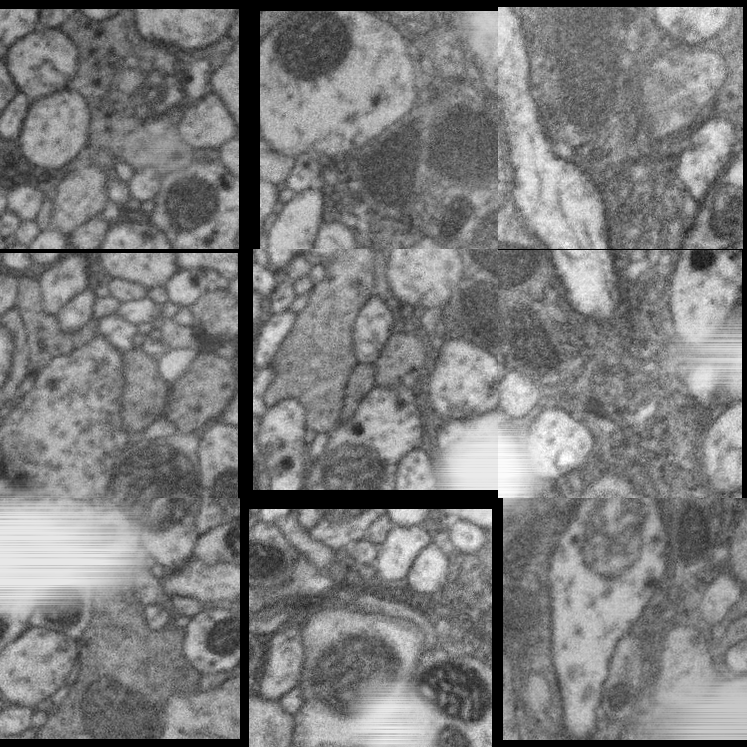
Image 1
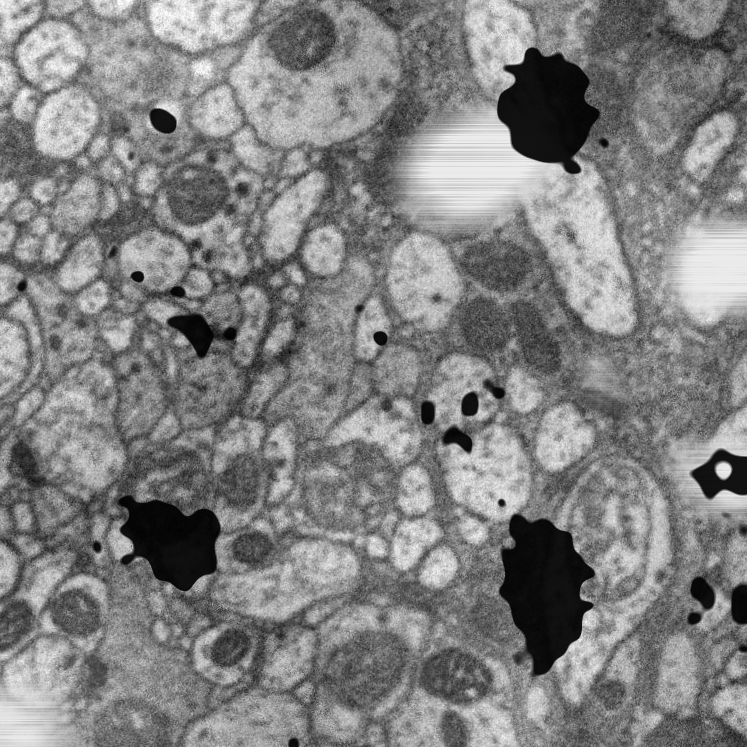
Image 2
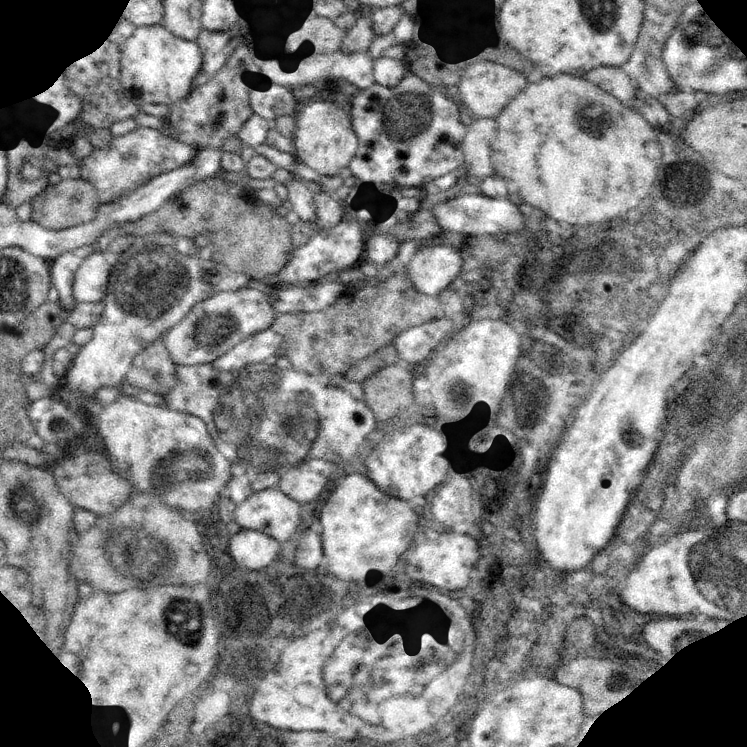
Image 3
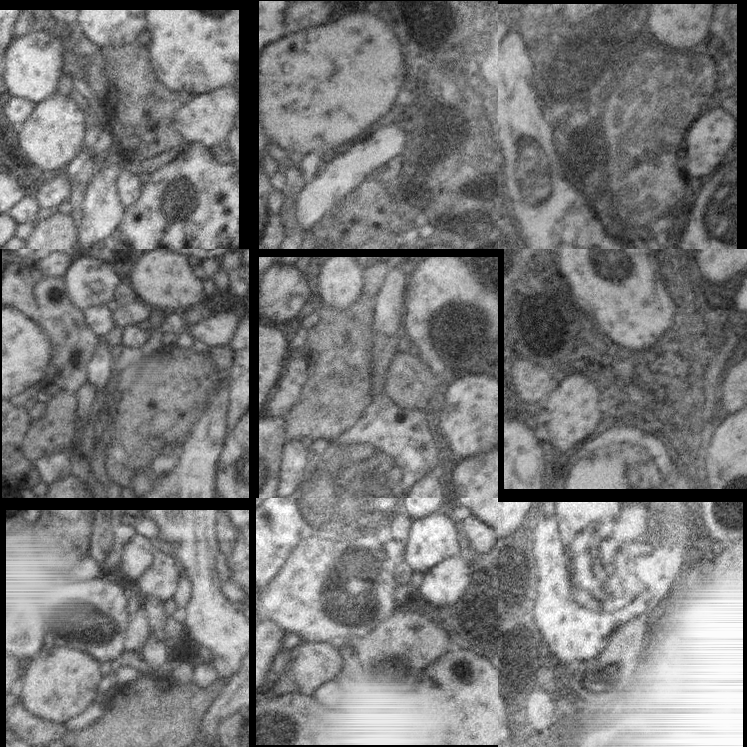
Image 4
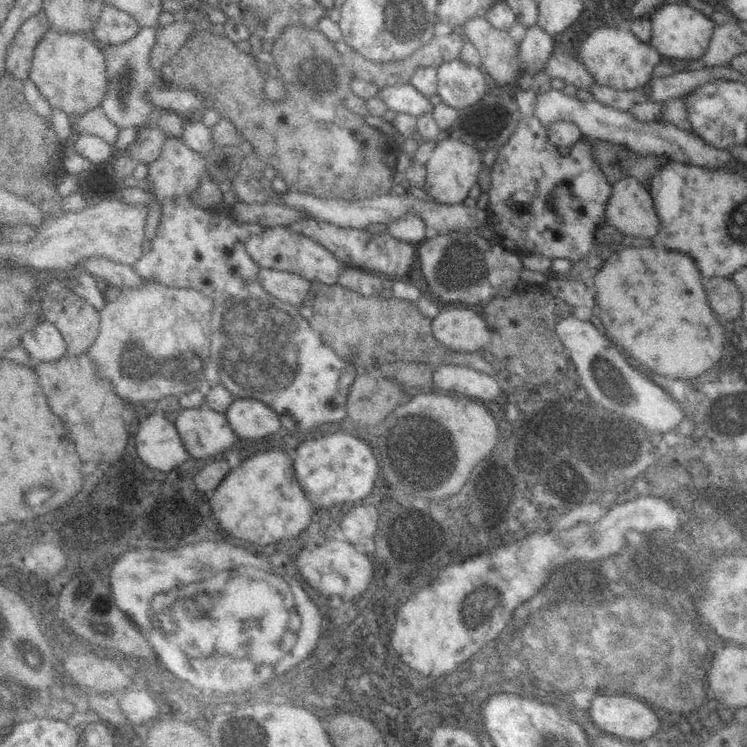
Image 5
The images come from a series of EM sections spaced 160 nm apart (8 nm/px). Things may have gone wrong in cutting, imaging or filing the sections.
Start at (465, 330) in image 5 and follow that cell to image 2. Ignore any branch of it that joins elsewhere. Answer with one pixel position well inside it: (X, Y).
(323, 252)

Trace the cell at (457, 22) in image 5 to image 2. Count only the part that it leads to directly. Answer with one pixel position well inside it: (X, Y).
(22, 310)

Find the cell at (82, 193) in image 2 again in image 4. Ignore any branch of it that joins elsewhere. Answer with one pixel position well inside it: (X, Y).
(55, 240)

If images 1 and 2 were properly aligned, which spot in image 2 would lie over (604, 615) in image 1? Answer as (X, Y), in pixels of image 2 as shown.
(599, 622)

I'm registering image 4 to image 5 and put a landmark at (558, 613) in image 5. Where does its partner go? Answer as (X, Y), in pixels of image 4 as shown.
(607, 200)

